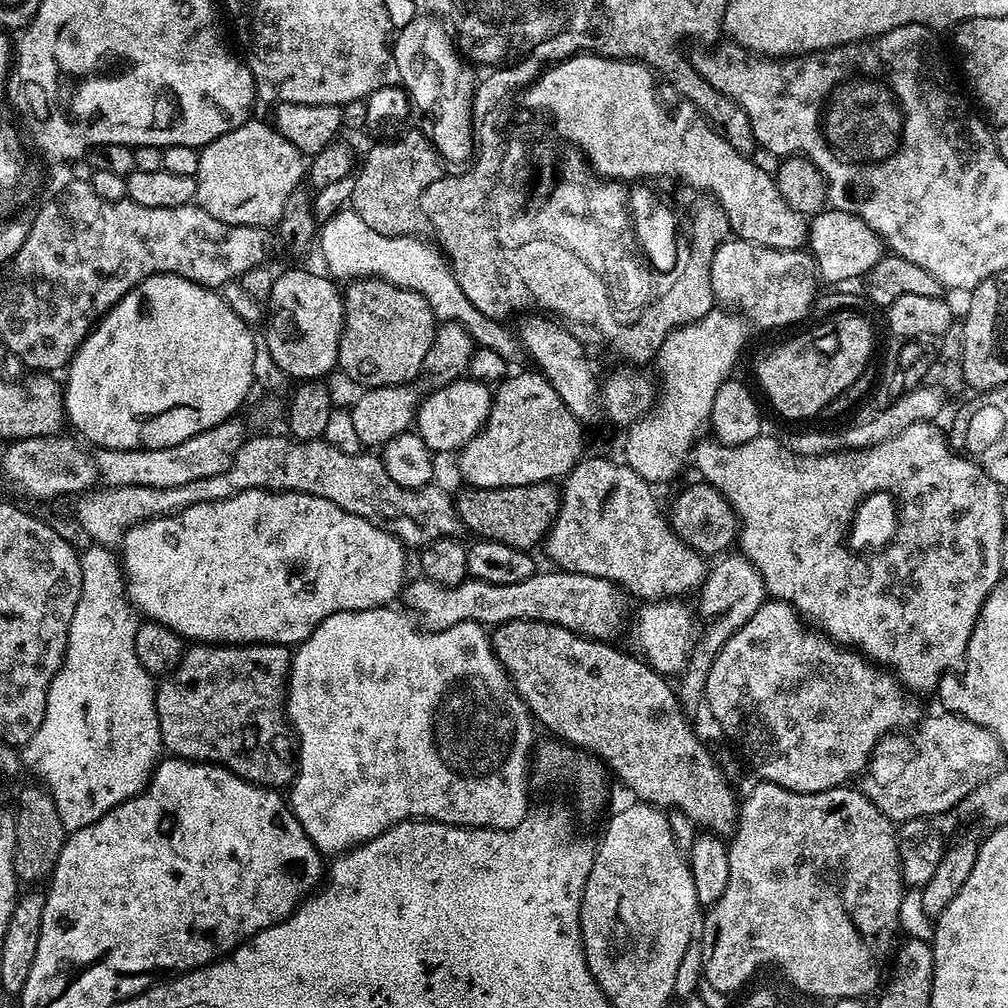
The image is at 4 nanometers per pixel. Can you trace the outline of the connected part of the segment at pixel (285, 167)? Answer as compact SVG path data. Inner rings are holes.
M249 118L245 124L238 126L233 132L214 138L214 142L205 144L199 149L198 170L196 171L195 203L206 214L218 218L218 222L237 224L238 226L254 226L255 228L271 229L279 225L282 210L286 206L286 198L301 187L306 176L306 157L271 123L263 124L257 118Z

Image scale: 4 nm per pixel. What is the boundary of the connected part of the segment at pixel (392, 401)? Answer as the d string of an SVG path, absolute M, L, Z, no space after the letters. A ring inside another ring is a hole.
M441 323L434 334L430 351L422 362L422 370L415 380L403 385L402 390L370 388L361 391L361 396L350 406L354 432L358 434L361 445L365 449L376 450L390 442L390 438L409 431L413 427L420 401L434 390L450 386L450 382L461 379L467 373L473 351L474 345L470 334L466 334L462 326Z

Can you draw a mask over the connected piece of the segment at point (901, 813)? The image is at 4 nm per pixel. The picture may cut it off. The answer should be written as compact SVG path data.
M959 714L943 715L925 715L907 734L885 736L868 759L858 787L888 820L922 820L953 811L982 782L1005 771L1006 753L990 730Z

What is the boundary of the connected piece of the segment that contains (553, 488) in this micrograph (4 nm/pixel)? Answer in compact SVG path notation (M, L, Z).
M555 483L527 484L526 486L514 486L513 488L473 488L461 487L460 493L455 493L456 513L460 516L461 525L469 528L473 537L482 540L497 540L506 542L506 546L514 546L525 550L532 550L547 537L556 521L556 515L560 509L561 489Z

